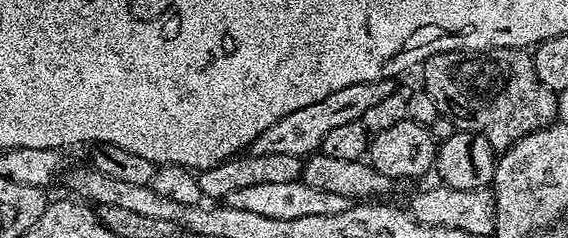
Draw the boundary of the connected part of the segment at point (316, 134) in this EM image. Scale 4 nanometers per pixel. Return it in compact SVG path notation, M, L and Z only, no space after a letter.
M393 80L370 81L369 83L352 83L352 87L344 87L340 91L332 91L320 103L311 103L309 107L300 107L300 111L292 111L292 115L284 115L280 123L272 123L268 131L261 133L252 144L248 152L252 155L296 155L303 159L319 152L324 138L335 127L341 127L353 121L361 121L375 103L388 99L396 91Z

